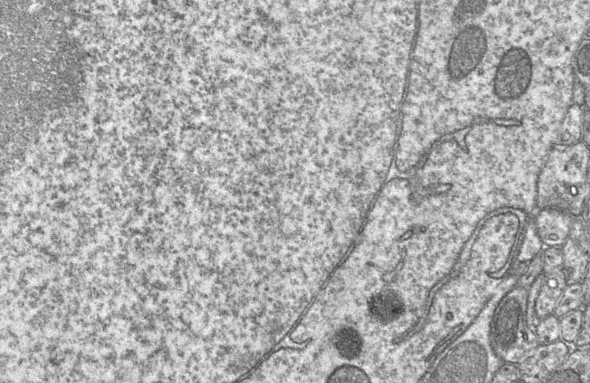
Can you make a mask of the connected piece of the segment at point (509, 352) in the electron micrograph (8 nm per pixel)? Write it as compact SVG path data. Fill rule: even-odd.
M515 286L498 304L491 322L491 345L504 362L517 365L540 345L526 323L529 289Z

